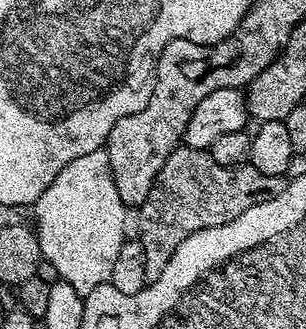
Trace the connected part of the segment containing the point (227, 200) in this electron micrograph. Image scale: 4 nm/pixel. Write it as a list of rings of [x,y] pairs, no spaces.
[[[184,144],[178,146],[167,156],[163,168],[159,168],[151,192],[147,192],[147,200],[143,200],[136,211],[136,237],[143,244],[149,283],[159,280],[163,268],[167,268],[167,260],[171,260],[175,248],[179,248],[187,236],[195,236],[195,232],[203,232],[203,228],[227,224],[235,220],[235,216],[243,216],[247,208],[275,200],[285,184],[284,177],[267,176],[267,172],[259,172],[254,166],[224,166],[217,163],[208,150],[196,150]]]

